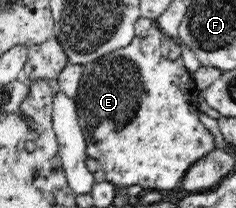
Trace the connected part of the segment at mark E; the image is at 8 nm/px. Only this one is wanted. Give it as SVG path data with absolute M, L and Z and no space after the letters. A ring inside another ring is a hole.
M158 27L148 29L147 33L142 37L134 37L128 46L116 49L112 53L108 53L92 63L83 66L82 80L80 81L79 93L74 98L77 103L77 111L79 123L86 139L86 151L89 157L96 159L99 163L99 169L105 173L105 179L114 186L122 186L129 188L133 185L139 185L143 191L155 190L173 190L180 185L180 179L184 177L186 169L192 162L198 161L208 152L214 149L214 137L210 131L202 125L199 119L200 111L203 108L201 101L201 93L197 91L193 75L184 66L181 55L181 45L175 43L172 37L162 33Z

